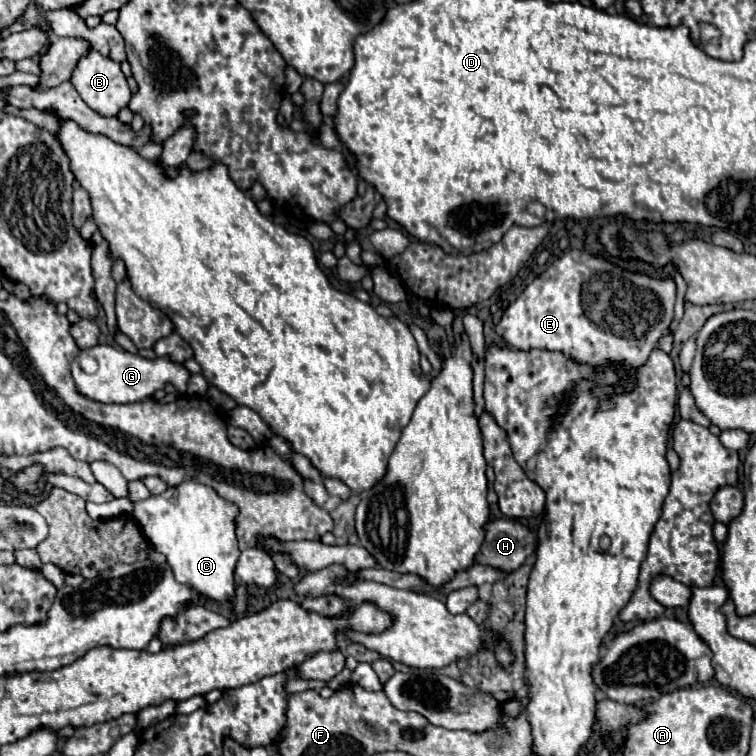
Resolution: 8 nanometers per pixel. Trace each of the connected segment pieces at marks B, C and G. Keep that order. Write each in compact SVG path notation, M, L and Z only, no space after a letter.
M89 50L85 56L79 58L73 76L71 76L71 84L77 88L77 92L83 96L85 104L89 108L93 108L95 112L103 114L103 116L117 116L117 112L121 110L121 106L127 106L131 100L131 90L127 86L127 80L121 72L119 62L101 56L97 50Z
M193 480L167 488L159 496L135 502L133 510L133 520L141 528L149 546L155 552L165 554L175 580L219 604L229 602L235 596L233 572L239 558L235 516L237 508L231 502L223 500L213 488Z
M99 344L95 348L83 350L81 356L73 360L71 372L83 396L91 400L115 402L115 404L139 402L147 396L153 396L157 390L163 390L167 384L175 386L179 394L185 394L187 382L191 376L191 372L183 364L173 362L169 356L159 356L159 358L149 360L149 358L125 352L123 348L109 346L109 344Z

